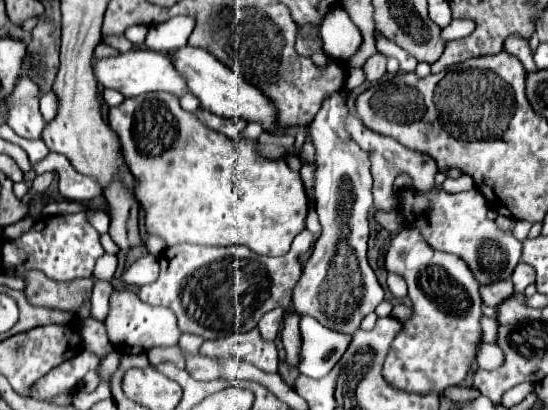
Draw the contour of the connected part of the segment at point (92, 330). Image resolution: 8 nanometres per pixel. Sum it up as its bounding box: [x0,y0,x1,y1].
[79,320,117,360]

